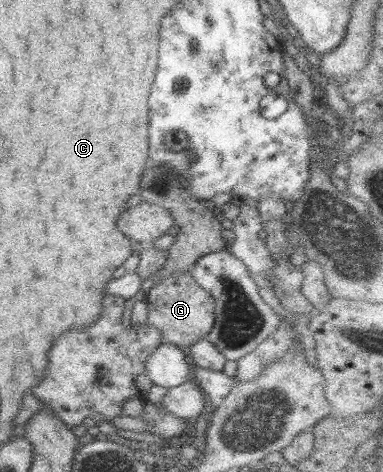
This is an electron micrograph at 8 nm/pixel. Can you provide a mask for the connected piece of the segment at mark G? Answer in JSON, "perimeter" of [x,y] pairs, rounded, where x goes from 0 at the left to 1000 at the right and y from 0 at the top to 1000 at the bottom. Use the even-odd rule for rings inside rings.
{"perimeter":[[[452,578],[389,614],[384,642],[384,689],[402,691],[420,706],[426,727],[446,727],[467,737],[493,737],[517,720],[535,718],[559,684],[559,631],[525,610],[493,578]]]}

